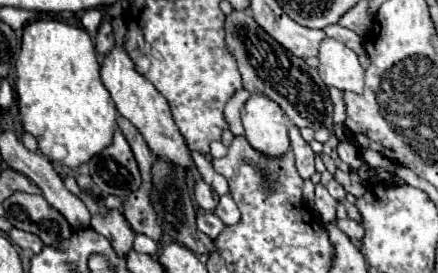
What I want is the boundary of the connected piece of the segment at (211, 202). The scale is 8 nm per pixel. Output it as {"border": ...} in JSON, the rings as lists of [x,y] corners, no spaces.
{"border":[[[202,180],[196,182],[196,188],[194,188],[194,194],[196,194],[196,202],[202,210],[206,212],[214,212],[214,208],[218,206],[218,194]]]}

